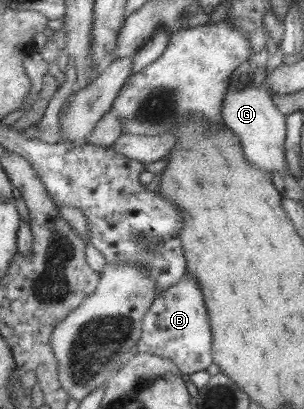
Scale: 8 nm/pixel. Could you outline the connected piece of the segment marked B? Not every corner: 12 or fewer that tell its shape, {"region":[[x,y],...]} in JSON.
{"region":[[185,272],[156,295],[137,352],[171,360],[183,376],[206,370],[212,331]]}

